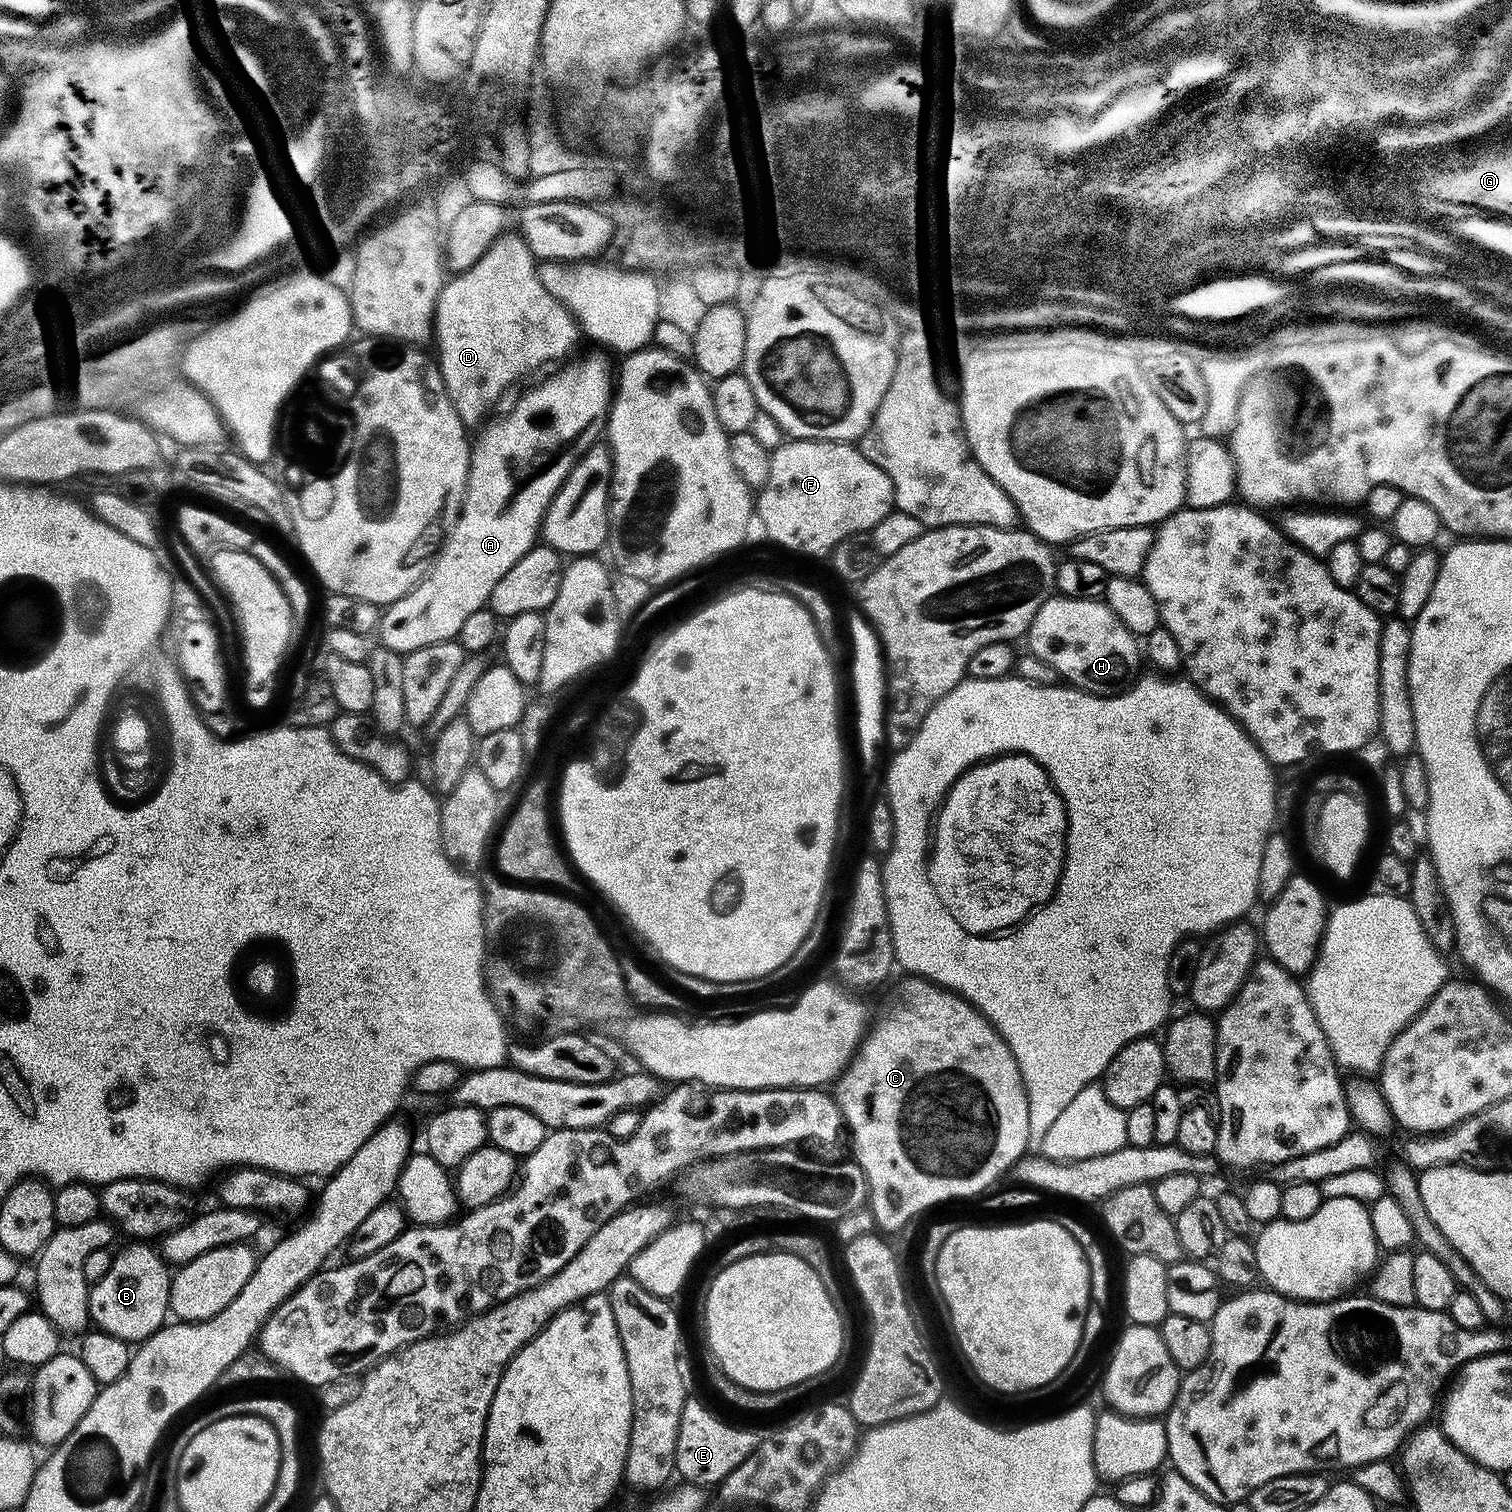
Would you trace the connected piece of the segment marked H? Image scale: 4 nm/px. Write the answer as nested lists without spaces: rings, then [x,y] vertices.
[[[1053,594],[1034,614],[1034,622],[1030,622],[1026,633],[1028,648],[1044,664],[1049,664],[1060,676],[1065,676],[1067,683],[1073,688],[1080,688],[1090,692],[1093,696],[1115,696],[1116,693],[1125,691],[1133,683],[1137,675],[1136,667],[1142,664],[1142,648],[1137,637],[1133,636],[1118,618],[1114,618],[1114,610],[1099,600],[1079,600],[1069,596]]]

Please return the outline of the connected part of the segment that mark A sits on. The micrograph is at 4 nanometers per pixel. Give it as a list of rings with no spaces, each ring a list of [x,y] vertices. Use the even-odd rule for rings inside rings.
[[[588,356],[577,364],[568,362],[561,372],[545,378],[520,396],[520,401],[501,420],[493,419],[479,429],[480,437],[474,440],[468,458],[468,481],[464,491],[464,504],[460,515],[451,525],[440,551],[431,561],[424,577],[411,592],[398,598],[383,609],[378,629],[379,643],[391,652],[407,654],[434,642],[457,639],[462,622],[474,614],[474,610],[485,607],[490,590],[498,578],[532,548],[537,547],[541,535],[540,524],[556,491],[565,482],[567,475],[580,456],[601,439],[606,428],[608,413],[614,395],[614,372],[600,356]]]

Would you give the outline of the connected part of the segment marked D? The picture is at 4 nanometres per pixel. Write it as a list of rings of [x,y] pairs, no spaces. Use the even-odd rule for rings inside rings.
[[[516,234],[501,235],[474,266],[453,275],[436,303],[434,345],[440,355],[440,377],[466,426],[483,425],[500,395],[523,376],[555,360],[567,361],[576,348],[576,336],[576,321],[545,291],[537,261]]]

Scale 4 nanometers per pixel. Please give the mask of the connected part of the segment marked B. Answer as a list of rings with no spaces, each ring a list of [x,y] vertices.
[[[128,1242],[121,1252],[117,1251],[103,1278],[88,1290],[88,1318],[99,1331],[124,1341],[129,1346],[139,1345],[149,1340],[159,1328],[163,1328],[170,1316],[170,1286],[173,1273],[170,1265],[160,1254],[159,1247],[148,1242]]]

